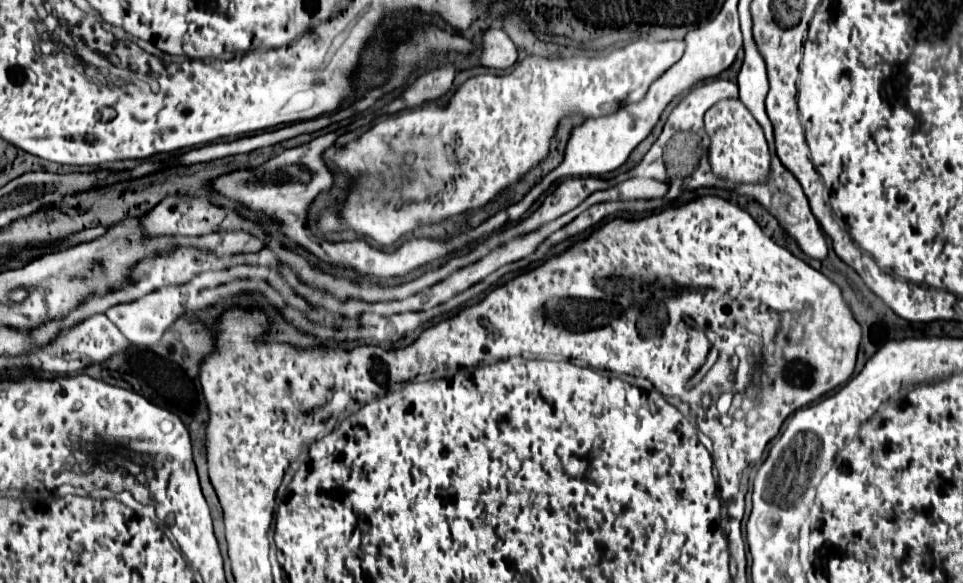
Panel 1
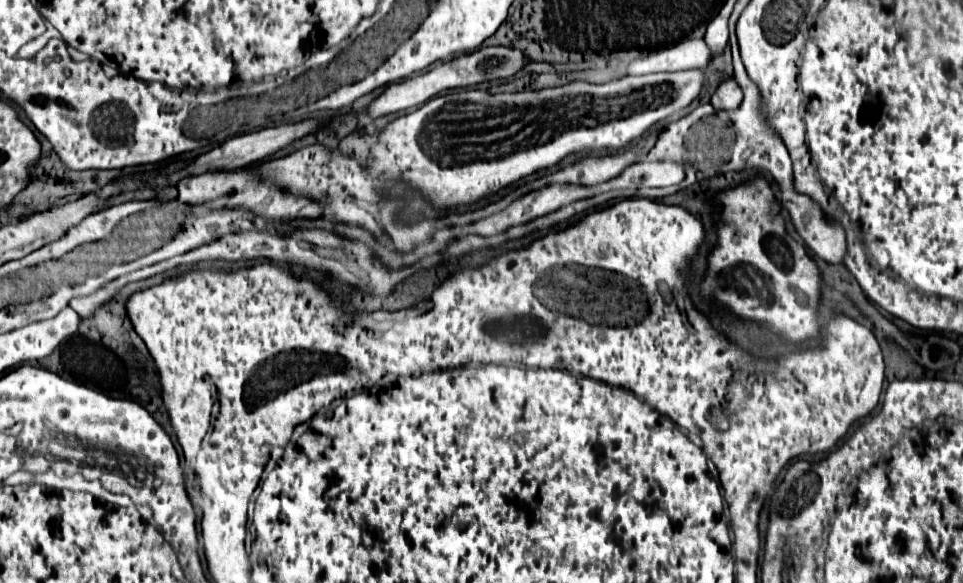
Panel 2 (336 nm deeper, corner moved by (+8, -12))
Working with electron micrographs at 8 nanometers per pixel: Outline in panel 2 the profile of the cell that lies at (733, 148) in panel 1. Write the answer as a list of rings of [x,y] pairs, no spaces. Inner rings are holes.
[[[727,80],[717,88],[717,92],[711,98],[711,104],[717,112],[719,110],[737,110],[741,100],[743,100],[741,88],[735,84],[735,80]]]

